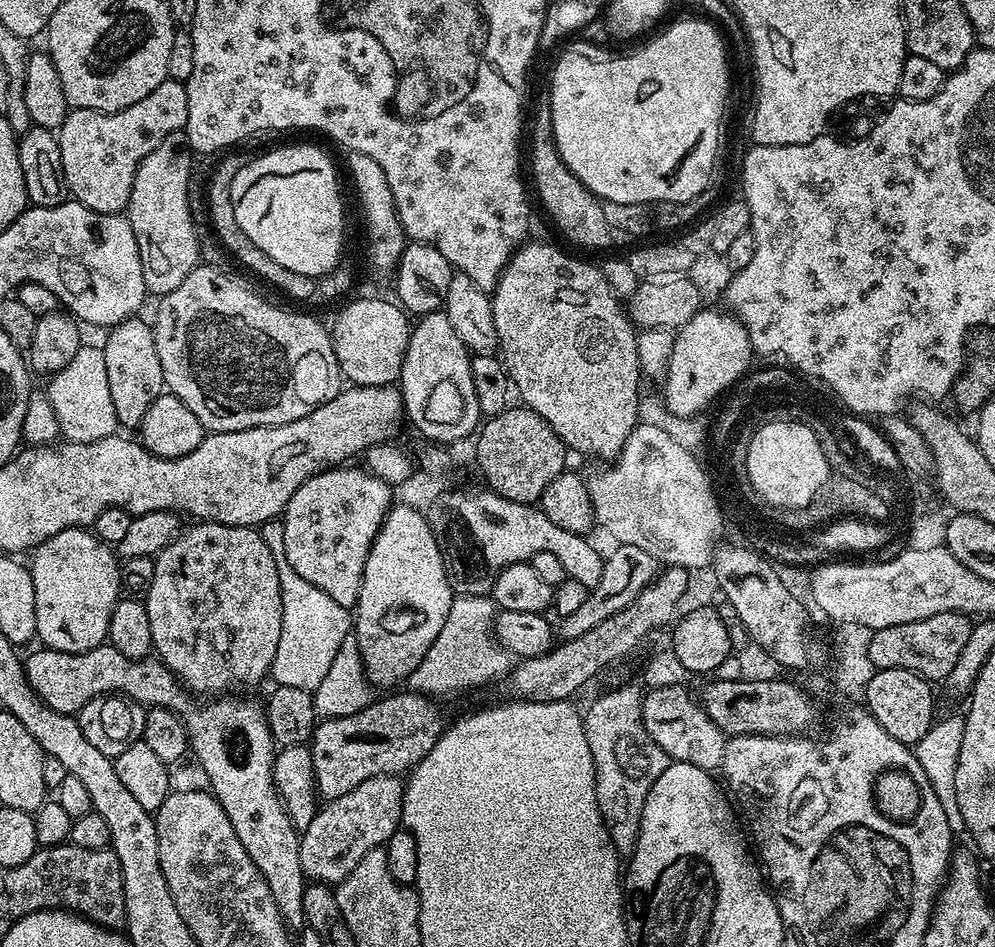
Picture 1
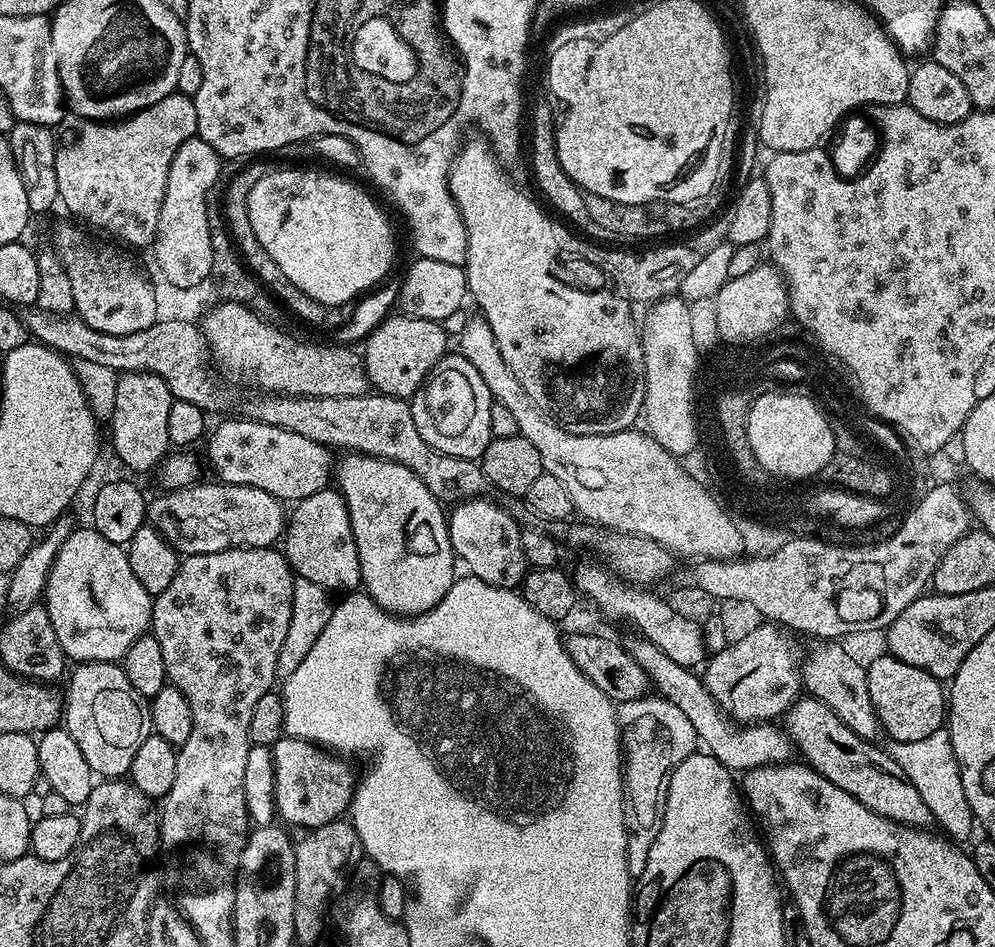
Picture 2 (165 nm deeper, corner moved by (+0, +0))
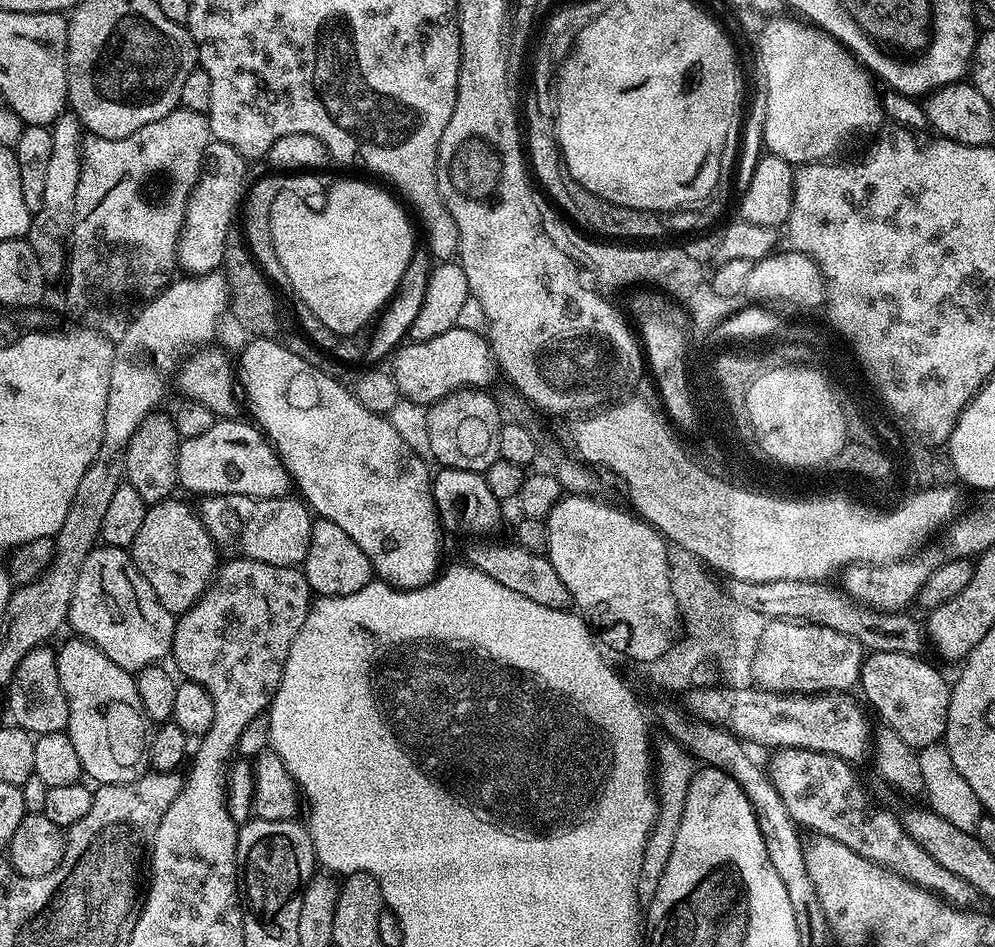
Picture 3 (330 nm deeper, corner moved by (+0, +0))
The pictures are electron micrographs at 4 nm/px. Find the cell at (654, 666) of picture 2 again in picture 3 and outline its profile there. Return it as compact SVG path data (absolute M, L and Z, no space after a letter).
M781 748L771 756L768 773L774 790L782 794L786 810L796 819L801 829L809 828L812 834L834 842L842 842L854 854L864 860L898 874L904 880L935 892L953 906L968 906L978 894L966 881L946 870L942 862L936 862L910 833L903 819L899 820L888 808L872 801L862 781L856 777L849 761L820 751L805 748Z

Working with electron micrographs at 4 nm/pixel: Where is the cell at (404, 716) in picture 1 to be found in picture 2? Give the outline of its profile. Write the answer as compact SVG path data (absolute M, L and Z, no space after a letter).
M287 734L270 747L274 754L276 815L285 825L311 830L341 819L349 811L358 776L352 773L347 759L321 748L319 744Z

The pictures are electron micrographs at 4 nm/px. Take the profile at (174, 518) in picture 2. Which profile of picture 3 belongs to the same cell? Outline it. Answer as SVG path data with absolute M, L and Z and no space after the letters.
M291 495L257 500L253 496L205 496L199 501L201 504L198 504L198 511L204 519L208 533L221 549L229 548L237 557L266 562L275 568L294 568L303 565L310 550L314 516L303 499L292 499Z

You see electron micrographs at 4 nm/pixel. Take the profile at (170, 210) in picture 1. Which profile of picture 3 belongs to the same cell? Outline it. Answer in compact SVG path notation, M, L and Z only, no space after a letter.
M213 139L208 146L206 160L206 171L197 180L196 188L188 200L188 210L176 251L179 267L193 276L205 276L207 272L217 271L223 265L226 238L234 231L235 224L232 223L235 220L237 223L238 213L250 184L249 161L238 154L234 146Z

